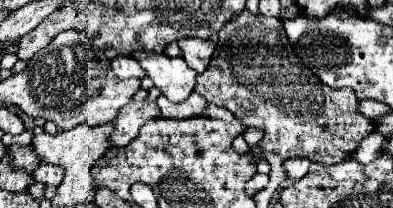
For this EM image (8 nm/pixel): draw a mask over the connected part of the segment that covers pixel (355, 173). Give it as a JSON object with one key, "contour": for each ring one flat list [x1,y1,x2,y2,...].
{"contour":[[349,161,349,163,343,163,343,165,333,165,333,167,329,167,327,169,329,173,331,173,331,177,333,179,337,179,337,181,345,181,345,179,349,179,349,181,357,181,357,183,361,183,361,181,365,181,365,165,361,163,361,161]]}

